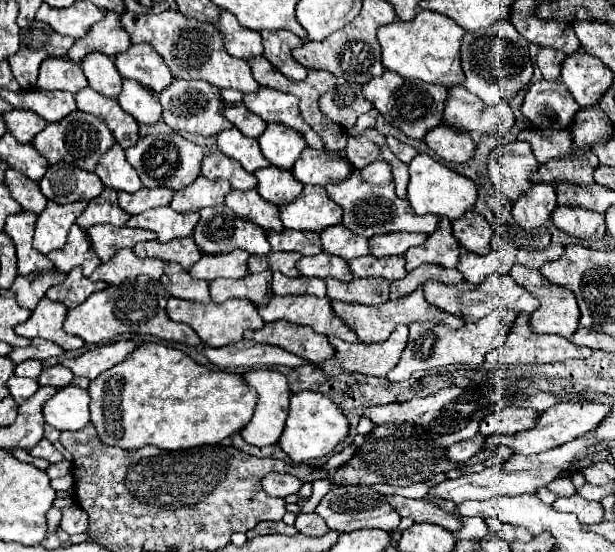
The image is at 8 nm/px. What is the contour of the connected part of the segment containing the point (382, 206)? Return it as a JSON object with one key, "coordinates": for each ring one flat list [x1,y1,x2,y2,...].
{"coordinates":[[374,161,364,169,354,169,348,179,342,183,326,185,326,191,334,203,344,211,342,223,362,237,372,237,376,233,396,233,396,231,414,231,414,233,434,233,438,227,436,215,416,215,406,199,398,199,394,193,394,179,390,165,386,161]]}

